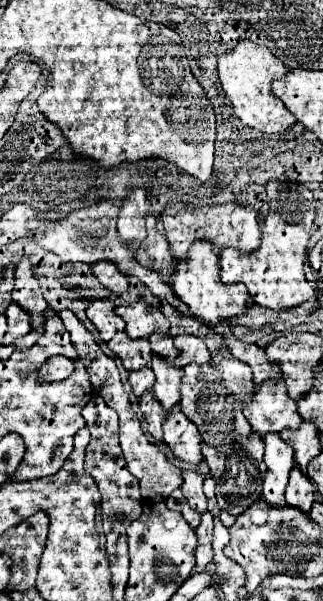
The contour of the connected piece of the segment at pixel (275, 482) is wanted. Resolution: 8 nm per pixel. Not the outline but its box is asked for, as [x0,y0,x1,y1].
[261,432,295,506]

